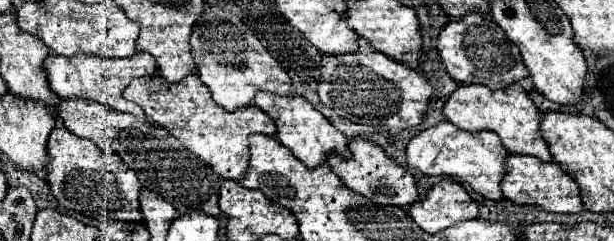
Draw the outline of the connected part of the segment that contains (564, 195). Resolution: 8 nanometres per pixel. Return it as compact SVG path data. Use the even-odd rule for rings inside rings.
M508 154L504 162L504 170L506 172L502 178L502 192L508 200L516 204L542 206L546 212L580 212L582 210L578 184L556 162L542 162L534 156Z

